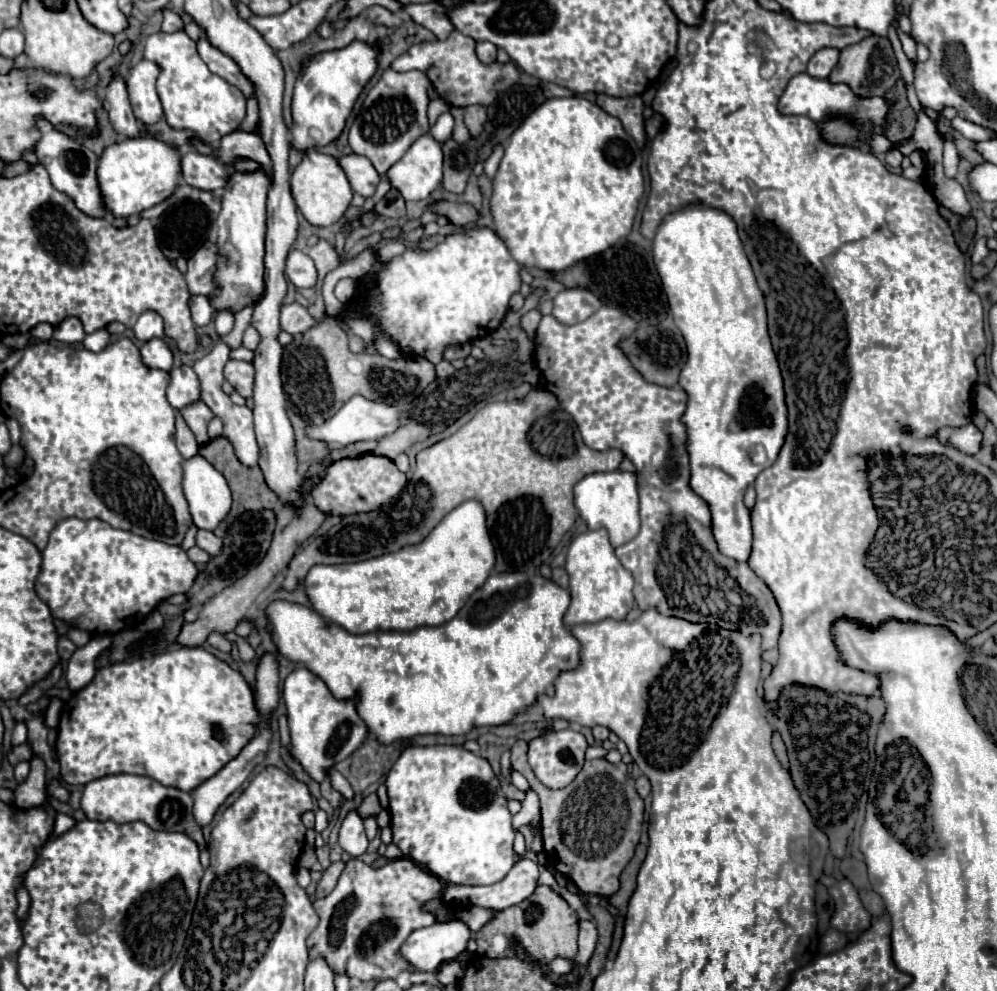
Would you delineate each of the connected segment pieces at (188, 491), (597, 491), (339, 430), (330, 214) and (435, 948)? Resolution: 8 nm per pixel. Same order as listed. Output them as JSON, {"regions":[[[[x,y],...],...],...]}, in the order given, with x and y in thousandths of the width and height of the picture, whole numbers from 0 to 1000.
{"regions":[[[[201,458],[183,466],[183,480],[185,480],[183,492],[185,492],[187,505],[191,509],[193,527],[203,535],[215,535],[227,523],[227,519],[231,517],[231,511],[233,511],[233,501],[231,501],[227,482],[211,466],[207,466],[207,462],[203,462]]],[[[616,474],[616,476],[604,476],[604,478],[598,476],[584,482],[576,490],[576,513],[592,535],[608,533],[612,539],[612,549],[616,553],[632,547],[632,543],[636,543],[642,535],[638,480],[632,476]]],[[[353,400],[333,422],[329,422],[325,428],[317,430],[313,426],[307,426],[307,440],[313,444],[323,444],[333,450],[349,450],[363,444],[381,444],[387,438],[393,438],[399,432],[399,412],[367,404],[365,400]]],[[[311,151],[307,155],[303,165],[295,172],[295,176],[291,180],[291,188],[293,188],[293,198],[295,198],[297,208],[303,212],[307,222],[315,228],[337,226],[345,218],[345,214],[353,202],[353,190],[351,190],[351,184],[347,180],[343,168],[339,165],[339,159],[323,155],[319,151]]],[[[461,928],[437,930],[435,934],[415,938],[411,947],[401,955],[401,965],[417,981],[435,981],[447,969],[455,969],[467,959],[467,951],[473,940]]]]}

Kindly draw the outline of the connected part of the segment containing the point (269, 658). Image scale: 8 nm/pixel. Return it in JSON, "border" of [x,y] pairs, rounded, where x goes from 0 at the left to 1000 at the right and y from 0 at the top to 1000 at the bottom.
{"border":[[[267,660],[259,668],[257,678],[257,714],[261,723],[269,723],[279,710],[279,668],[277,662]]]}

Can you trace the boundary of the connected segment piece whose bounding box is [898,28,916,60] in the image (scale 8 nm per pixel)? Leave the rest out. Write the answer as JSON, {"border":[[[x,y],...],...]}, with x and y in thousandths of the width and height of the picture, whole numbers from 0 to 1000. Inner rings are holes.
{"border":[[[901,28],[901,34],[903,34],[903,40],[905,40],[905,46],[907,46],[909,57],[911,57],[913,61],[919,61],[919,42],[917,42],[913,36],[909,36],[903,28]]]}

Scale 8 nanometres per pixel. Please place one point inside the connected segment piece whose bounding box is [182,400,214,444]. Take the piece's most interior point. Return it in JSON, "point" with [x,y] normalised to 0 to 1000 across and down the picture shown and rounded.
{"point":[198,419]}

